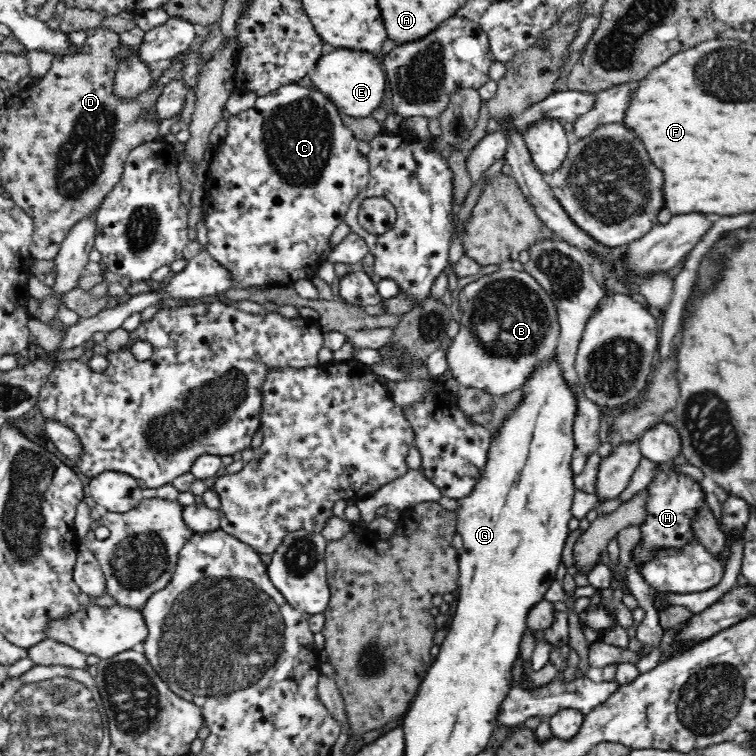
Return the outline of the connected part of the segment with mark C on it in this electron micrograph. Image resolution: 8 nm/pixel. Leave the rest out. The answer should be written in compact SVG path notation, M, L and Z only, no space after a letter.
M284 85L280 89L269 92L266 96L257 97L254 106L228 118L227 136L219 143L214 157L209 161L208 177L204 181L205 199L201 205L203 215L206 216L204 218L208 238L206 250L219 263L226 266L226 269L231 270L237 278L239 288L265 285L292 287L298 280L311 280L316 276L320 265L325 262L325 255L330 248L328 242L330 242L336 226L344 222L357 194L364 190L370 181L369 173L367 156L363 156L358 150L358 140L343 123L341 112L314 86L307 89L298 85Z

